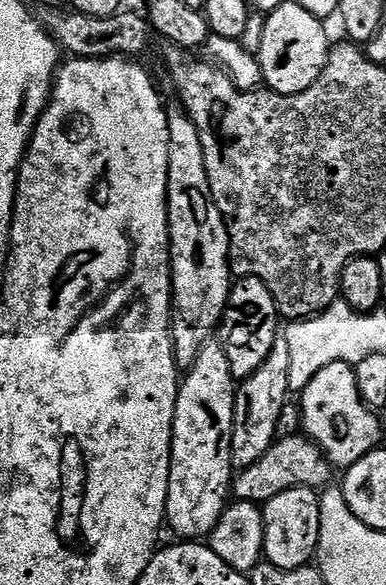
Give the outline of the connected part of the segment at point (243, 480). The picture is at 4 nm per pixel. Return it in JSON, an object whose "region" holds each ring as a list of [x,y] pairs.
{"region":[[[305,435],[289,436],[283,440],[275,439],[274,445],[264,454],[264,458],[260,458],[252,466],[241,469],[235,475],[232,481],[232,496],[235,501],[261,506],[266,501],[276,498],[276,494],[284,494],[284,490],[293,488],[325,489],[331,483],[330,472],[332,473],[332,465],[326,459],[326,455],[318,449],[318,445],[313,440]]]}

